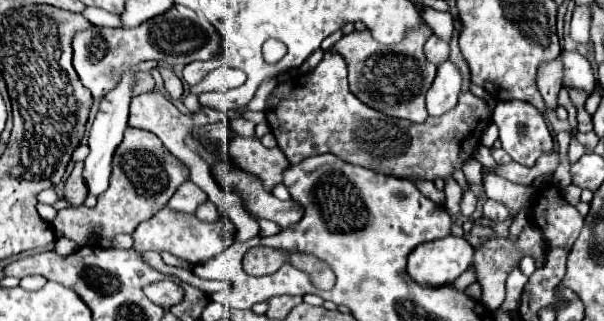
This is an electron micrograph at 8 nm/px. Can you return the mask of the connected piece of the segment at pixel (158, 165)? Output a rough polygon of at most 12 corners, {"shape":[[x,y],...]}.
{"shape":[[125,130],[95,208],[59,210],[79,246],[133,234],[189,180],[155,134]]}

